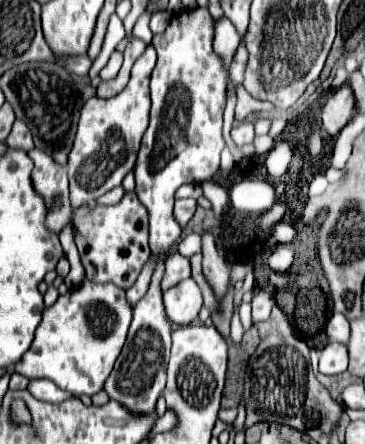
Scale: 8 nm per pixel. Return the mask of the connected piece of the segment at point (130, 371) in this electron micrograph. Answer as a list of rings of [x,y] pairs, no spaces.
[[[165,259],[159,261],[147,293],[133,307],[133,323],[129,327],[127,341],[123,345],[121,355],[115,361],[111,377],[103,385],[103,391],[109,395],[109,399],[123,403],[123,407],[131,413],[141,413],[141,415],[155,411],[155,403],[161,391],[165,389],[165,371],[167,371],[167,357],[171,347],[171,327],[163,311],[163,299],[159,289],[163,267],[165,267]]]

